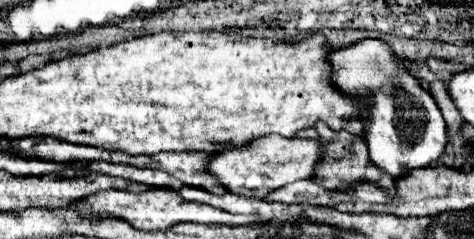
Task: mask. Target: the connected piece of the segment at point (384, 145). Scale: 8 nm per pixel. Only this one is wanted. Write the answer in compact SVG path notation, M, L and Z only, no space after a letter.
M365 39L333 51L329 61L337 89L343 89L347 97L359 101L357 109L361 109L361 117L365 117L369 157L377 167L387 171L393 179L401 179L411 169L427 167L443 155L449 143L445 119L435 99L425 93L425 89L419 89L421 85L405 73L405 67L387 43Z

